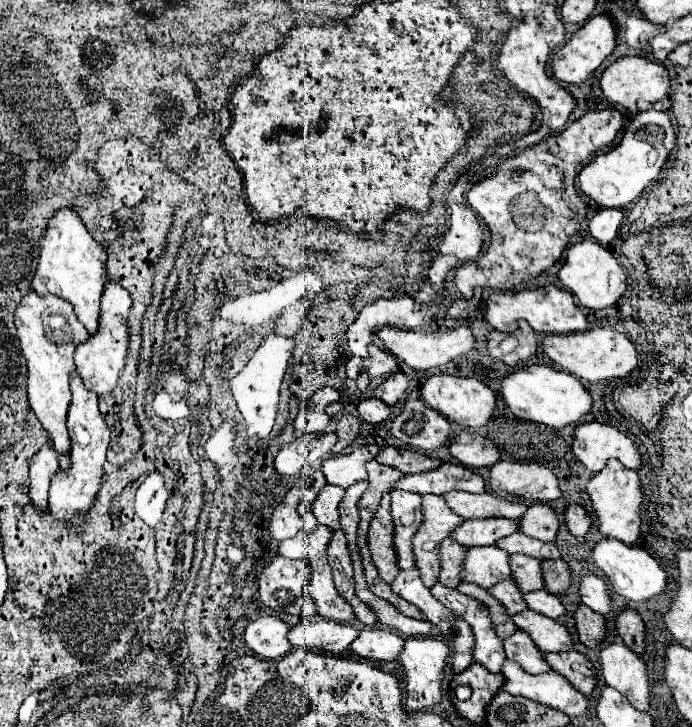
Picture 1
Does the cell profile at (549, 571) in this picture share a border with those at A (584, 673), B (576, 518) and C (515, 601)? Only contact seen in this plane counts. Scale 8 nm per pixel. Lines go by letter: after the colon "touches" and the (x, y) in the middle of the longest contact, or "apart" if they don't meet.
A: apart
B: apart
C: apart

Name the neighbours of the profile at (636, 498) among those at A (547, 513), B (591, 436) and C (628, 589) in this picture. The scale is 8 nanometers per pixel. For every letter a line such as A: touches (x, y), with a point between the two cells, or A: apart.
A: apart
B: touches (616, 460)
C: touches (621, 541)

